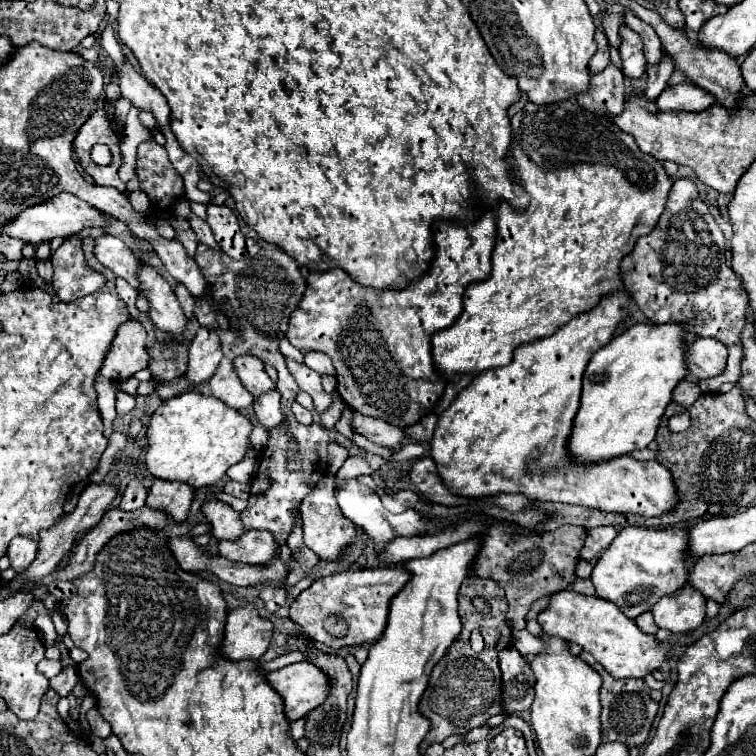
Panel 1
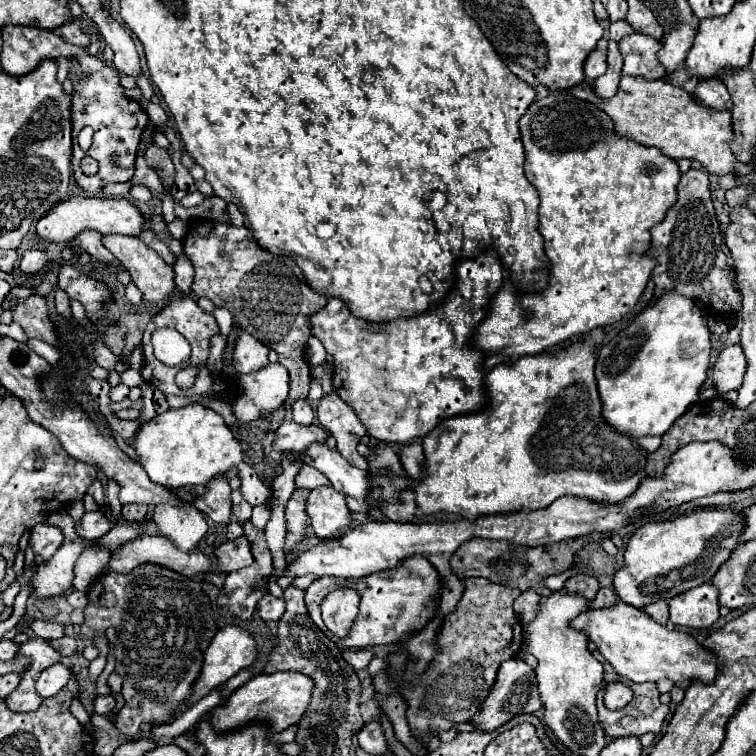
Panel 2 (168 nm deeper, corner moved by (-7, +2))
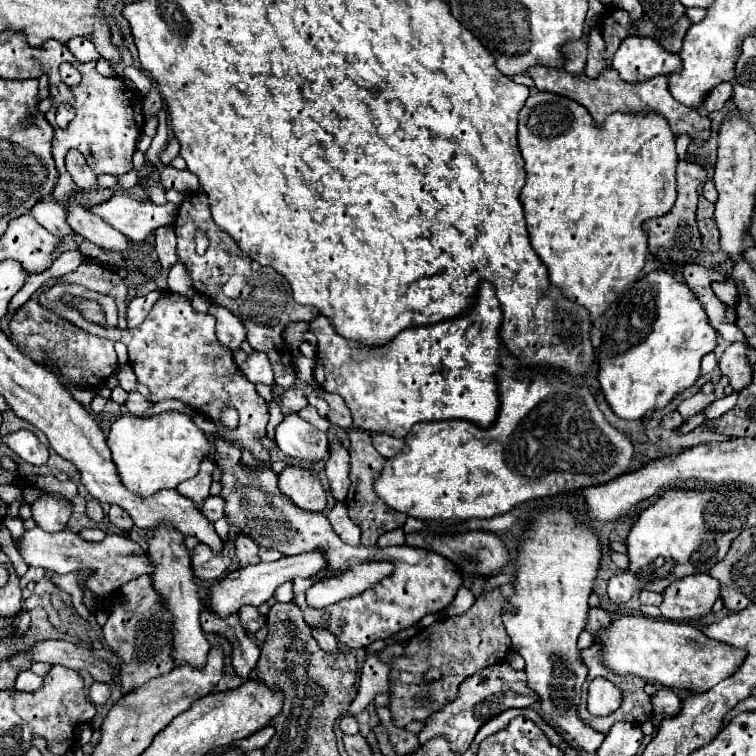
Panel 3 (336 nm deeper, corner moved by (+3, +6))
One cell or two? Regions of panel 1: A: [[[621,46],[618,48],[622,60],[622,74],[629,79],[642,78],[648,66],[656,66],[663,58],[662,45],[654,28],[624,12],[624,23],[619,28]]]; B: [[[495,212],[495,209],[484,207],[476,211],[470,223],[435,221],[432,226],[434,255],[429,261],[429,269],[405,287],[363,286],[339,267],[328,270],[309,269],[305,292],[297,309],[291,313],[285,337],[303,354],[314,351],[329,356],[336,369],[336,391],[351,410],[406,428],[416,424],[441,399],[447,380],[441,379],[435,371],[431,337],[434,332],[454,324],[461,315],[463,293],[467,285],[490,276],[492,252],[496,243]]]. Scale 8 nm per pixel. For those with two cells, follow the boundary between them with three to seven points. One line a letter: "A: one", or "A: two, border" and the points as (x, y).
A: two, border (624, 24), (628, 25), (641, 39), (643, 55), (648, 65)
B: one

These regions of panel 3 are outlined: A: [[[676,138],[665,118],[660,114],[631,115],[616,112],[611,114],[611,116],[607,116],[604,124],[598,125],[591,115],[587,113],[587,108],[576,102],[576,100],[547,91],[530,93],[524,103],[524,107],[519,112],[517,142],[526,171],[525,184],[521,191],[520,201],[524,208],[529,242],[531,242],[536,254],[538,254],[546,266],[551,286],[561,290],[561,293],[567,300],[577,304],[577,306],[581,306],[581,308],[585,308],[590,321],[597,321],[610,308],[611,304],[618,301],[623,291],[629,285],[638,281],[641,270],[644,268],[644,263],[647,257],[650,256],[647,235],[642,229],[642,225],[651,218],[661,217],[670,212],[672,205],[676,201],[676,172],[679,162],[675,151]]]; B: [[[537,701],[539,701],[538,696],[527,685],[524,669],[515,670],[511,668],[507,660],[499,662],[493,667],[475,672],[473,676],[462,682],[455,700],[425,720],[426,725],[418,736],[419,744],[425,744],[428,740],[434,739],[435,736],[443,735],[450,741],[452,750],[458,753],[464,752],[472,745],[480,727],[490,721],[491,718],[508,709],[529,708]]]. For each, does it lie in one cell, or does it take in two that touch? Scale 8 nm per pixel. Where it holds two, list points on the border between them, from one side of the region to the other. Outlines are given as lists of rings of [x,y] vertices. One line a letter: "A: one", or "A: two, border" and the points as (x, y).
A: one
B: one

